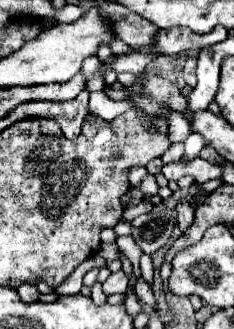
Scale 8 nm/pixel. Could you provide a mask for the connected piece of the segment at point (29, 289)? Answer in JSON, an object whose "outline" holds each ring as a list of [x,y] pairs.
{"outline":[[[22,284],[17,288],[17,292],[23,302],[26,302],[26,300],[39,300],[39,291],[34,285]]]}

